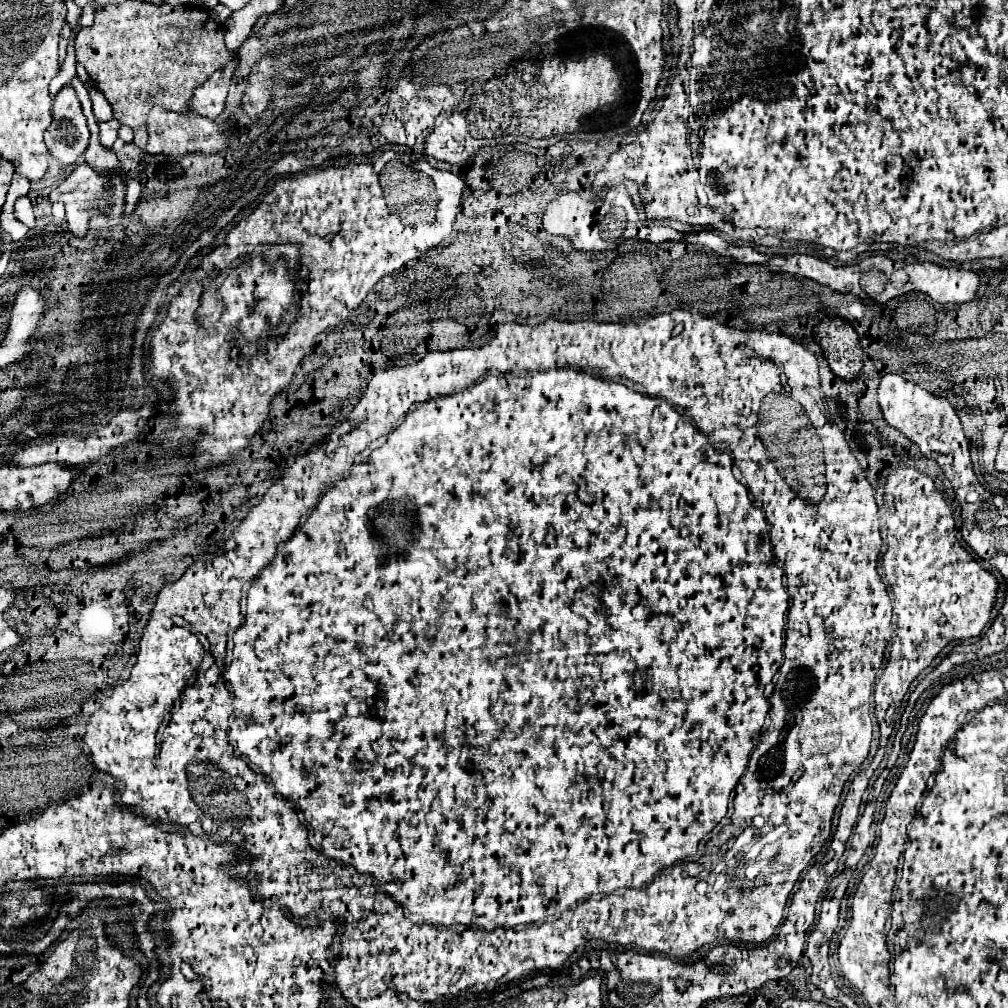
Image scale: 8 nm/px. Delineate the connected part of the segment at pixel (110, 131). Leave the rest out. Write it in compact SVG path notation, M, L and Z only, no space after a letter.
M109 119L105 123L101 123L101 143L105 147L111 147L117 141L117 131L119 131L121 123L117 119Z

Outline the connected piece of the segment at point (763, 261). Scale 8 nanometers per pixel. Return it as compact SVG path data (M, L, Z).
M742 247L741 251L743 253L743 257L741 259L742 263L745 264L759 264L759 265L766 265L767 264L767 257L762 257L763 254L756 252L756 250L752 247Z

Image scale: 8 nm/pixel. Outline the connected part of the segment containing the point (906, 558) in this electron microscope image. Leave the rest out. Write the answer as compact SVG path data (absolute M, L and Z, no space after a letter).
M889 467L885 483L885 521L889 547L883 555L883 573L893 601L895 635L889 661L881 669L881 675L877 675L873 694L880 742L870 765L854 777L847 789L839 823L827 851L837 857L843 855L845 843L857 823L863 792L887 751L893 730L884 720L887 709L899 707L917 675L923 673L949 643L981 635L989 621L999 587L997 579L961 547L955 535L955 521L945 499L935 489L933 479L917 469Z

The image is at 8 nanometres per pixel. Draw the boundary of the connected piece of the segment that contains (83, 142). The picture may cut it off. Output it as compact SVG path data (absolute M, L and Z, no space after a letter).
M71 85L63 87L53 103L53 123L45 131L45 145L59 161L63 169L73 169L79 165L81 155L89 145L89 129L81 103Z

